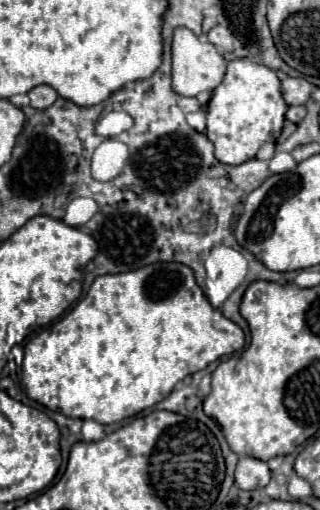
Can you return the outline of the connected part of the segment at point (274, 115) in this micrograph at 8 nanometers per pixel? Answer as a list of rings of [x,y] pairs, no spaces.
[[[231,60],[223,82],[213,90],[207,104],[207,138],[215,144],[215,158],[223,164],[243,164],[245,160],[255,158],[265,142],[279,138],[285,122],[285,112],[287,104],[281,96],[281,84],[275,70],[255,64],[251,60]]]

